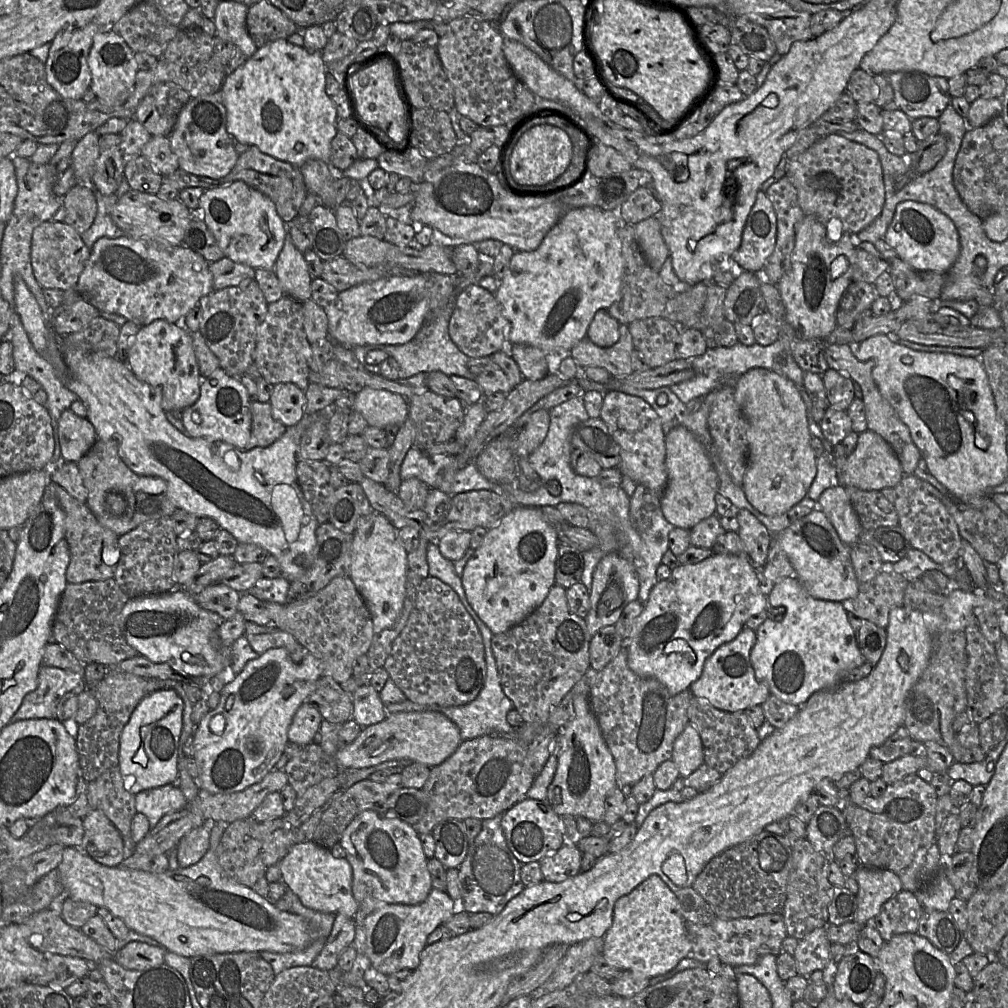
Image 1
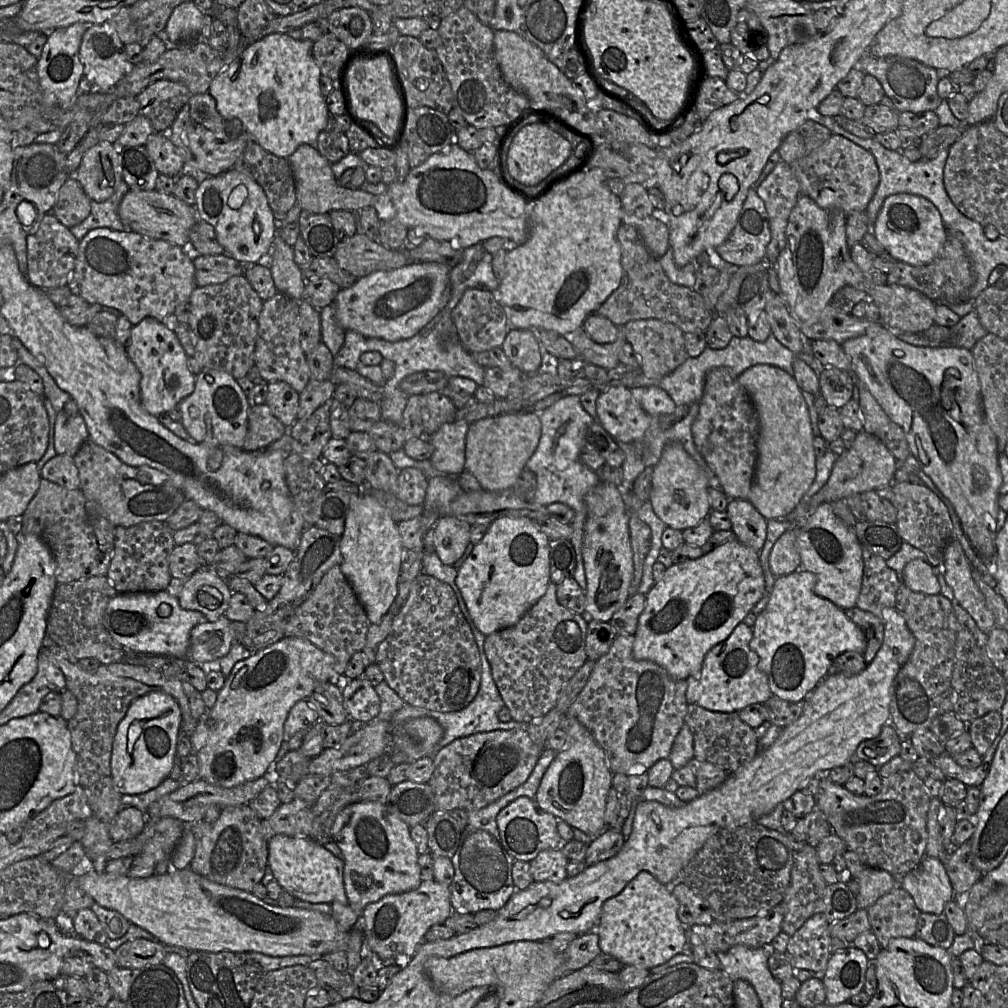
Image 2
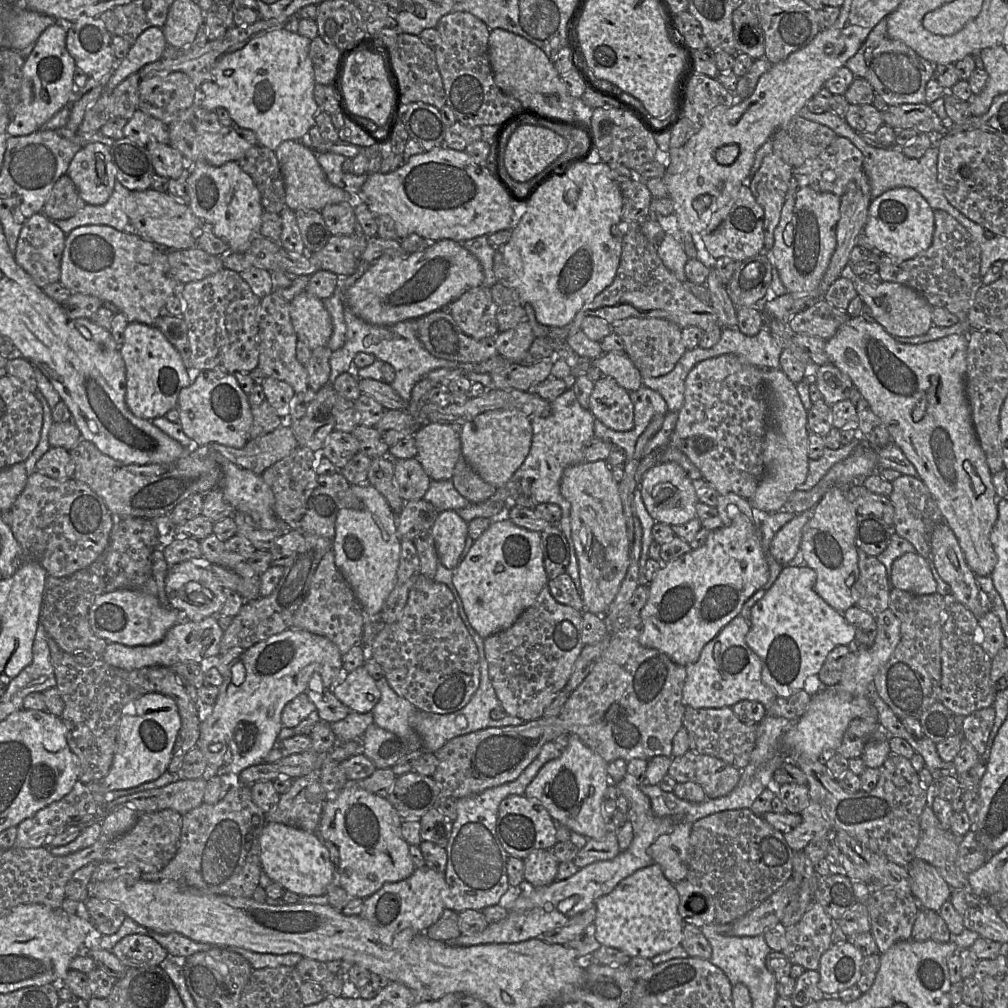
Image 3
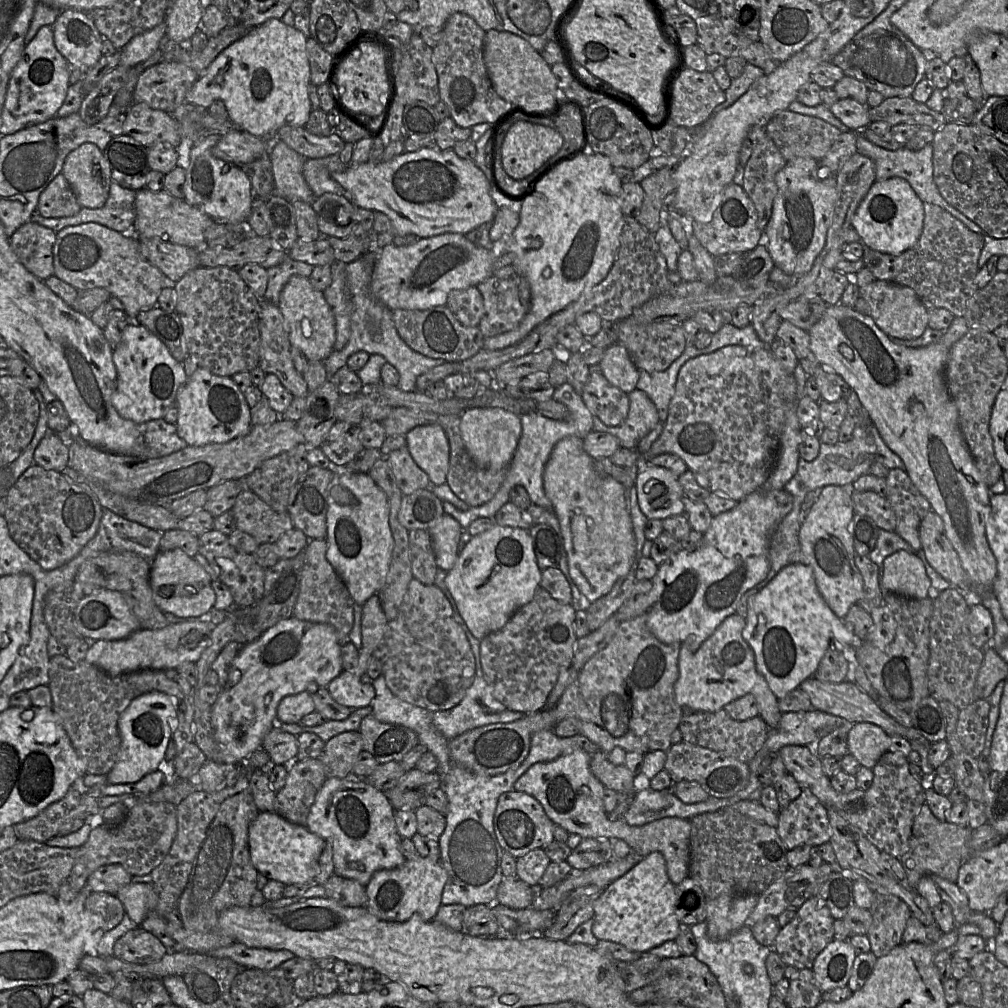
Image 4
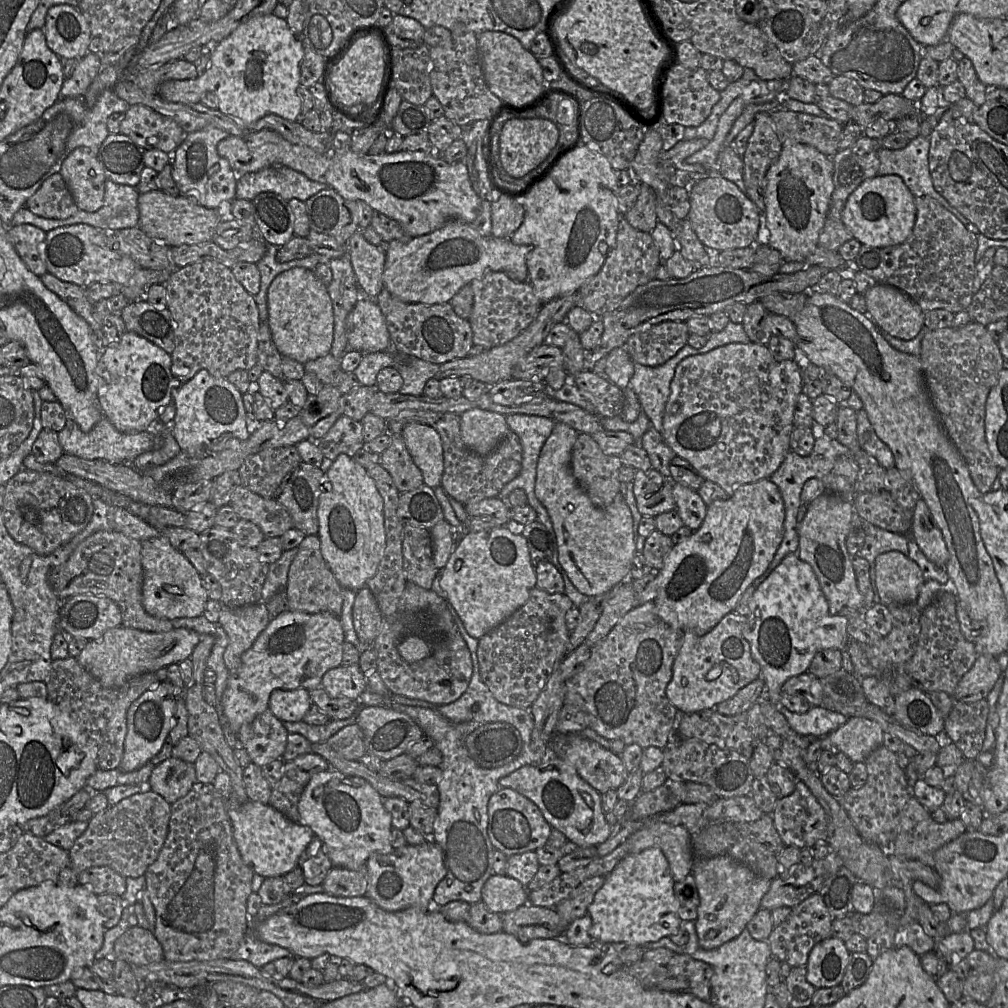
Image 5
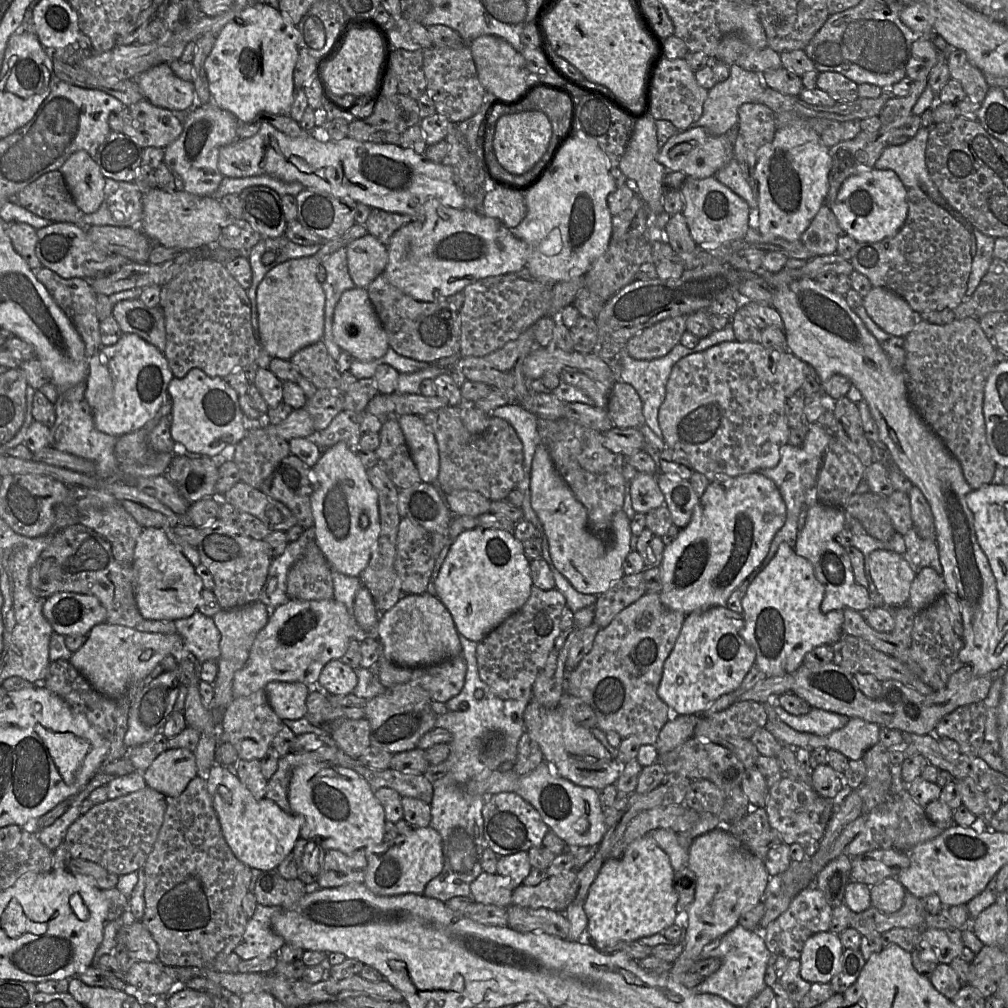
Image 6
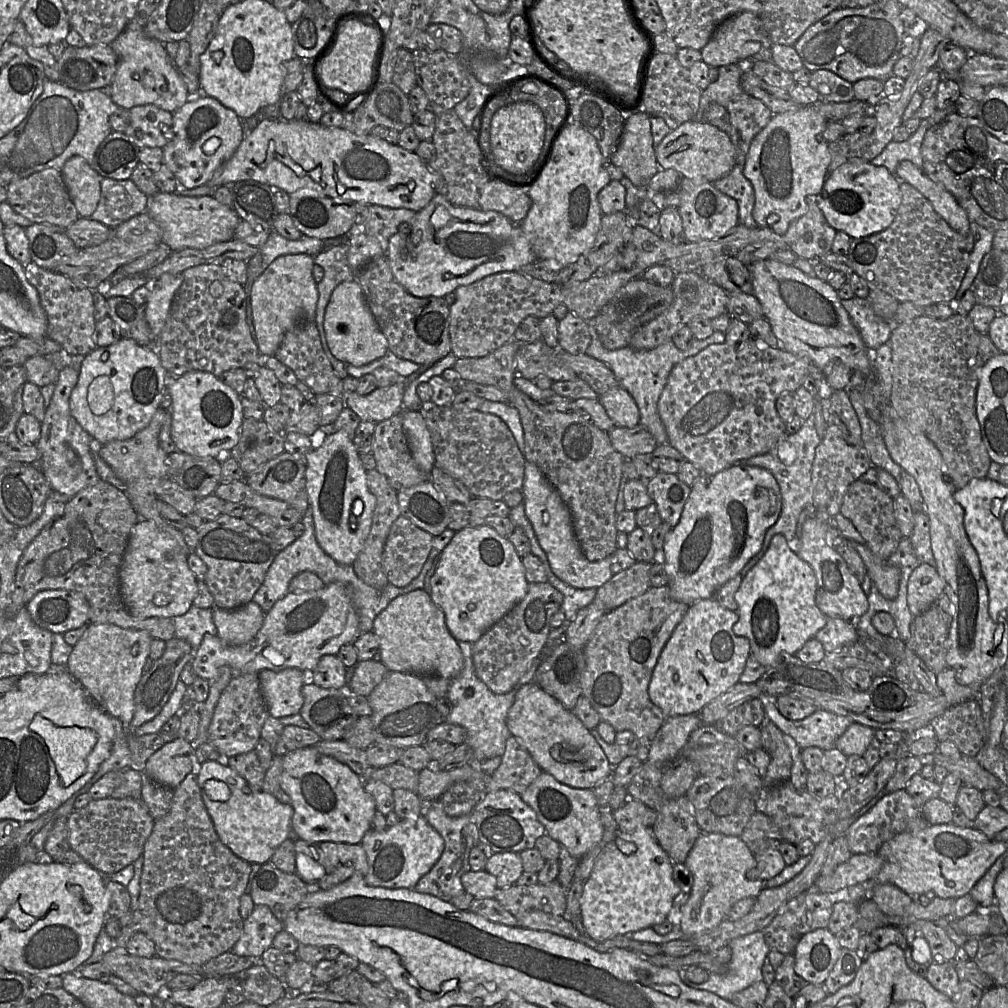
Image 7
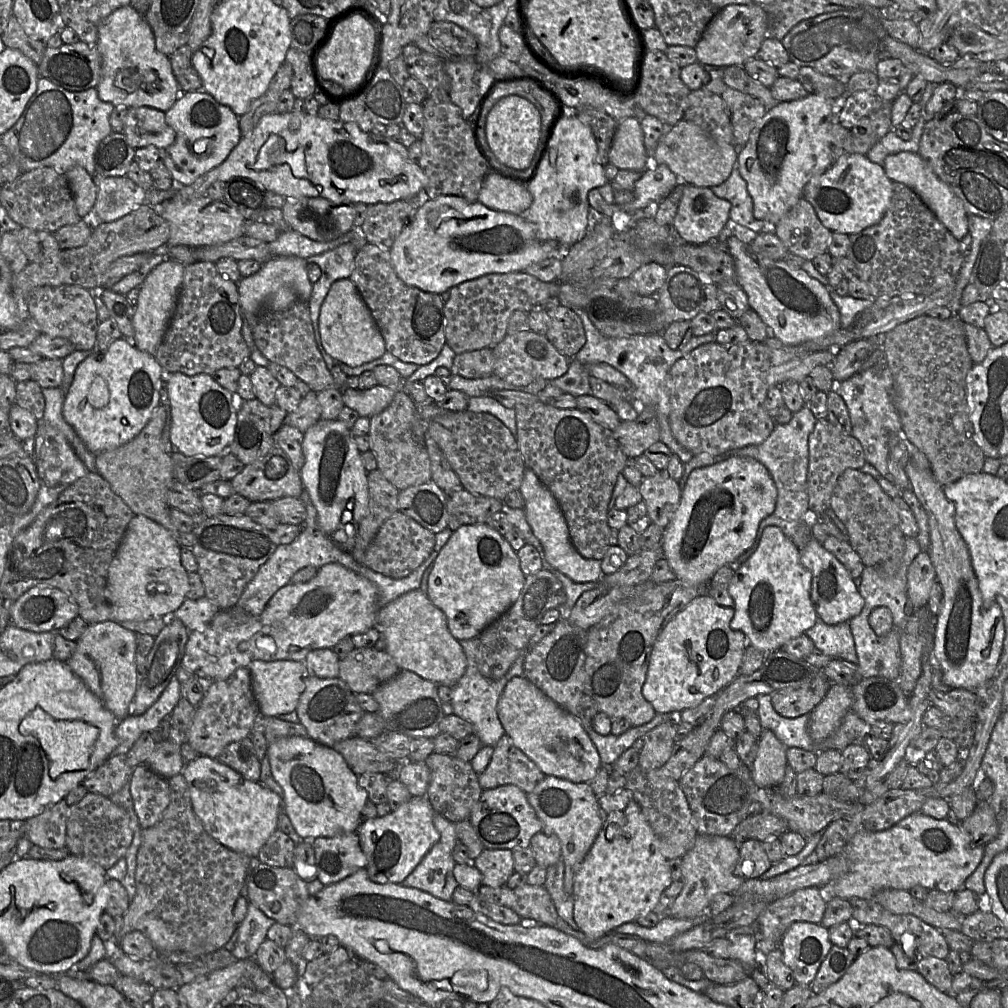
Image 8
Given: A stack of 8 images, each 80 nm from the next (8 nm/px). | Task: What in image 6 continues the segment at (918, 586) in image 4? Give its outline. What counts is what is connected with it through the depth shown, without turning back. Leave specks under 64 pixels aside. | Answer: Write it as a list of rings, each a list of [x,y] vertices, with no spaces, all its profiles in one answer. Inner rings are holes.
[[[874,550],[868,556],[868,566],[885,606],[899,608],[908,605],[910,588],[917,573],[903,554]]]

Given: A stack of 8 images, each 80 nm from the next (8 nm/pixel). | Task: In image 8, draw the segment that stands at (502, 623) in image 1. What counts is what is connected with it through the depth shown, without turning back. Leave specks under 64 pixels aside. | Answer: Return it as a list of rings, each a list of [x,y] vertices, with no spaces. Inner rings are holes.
[[[486,524],[461,526],[453,531],[431,565],[427,596],[446,616],[456,640],[473,639],[516,602],[526,576],[511,545]]]

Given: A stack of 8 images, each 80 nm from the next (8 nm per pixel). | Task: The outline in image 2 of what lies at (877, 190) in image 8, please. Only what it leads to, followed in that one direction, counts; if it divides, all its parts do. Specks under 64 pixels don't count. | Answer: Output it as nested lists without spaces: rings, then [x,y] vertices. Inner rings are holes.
[[[908,193],[888,196],[869,232],[895,260],[913,266],[924,266],[936,259],[947,236],[941,214],[934,204],[924,197]]]

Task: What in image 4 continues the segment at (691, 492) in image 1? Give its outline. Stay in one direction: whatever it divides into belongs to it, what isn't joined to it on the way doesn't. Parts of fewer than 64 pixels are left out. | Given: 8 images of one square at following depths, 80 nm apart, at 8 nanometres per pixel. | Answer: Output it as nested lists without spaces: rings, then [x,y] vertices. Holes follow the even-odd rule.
[[[649,464],[638,471],[635,485],[639,507],[648,519],[684,514],[684,490],[671,470]]]

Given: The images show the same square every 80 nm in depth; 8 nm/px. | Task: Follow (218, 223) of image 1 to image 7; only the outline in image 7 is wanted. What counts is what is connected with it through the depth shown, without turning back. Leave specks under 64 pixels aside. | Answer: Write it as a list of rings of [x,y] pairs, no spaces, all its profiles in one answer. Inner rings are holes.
[[[204,94],[192,96],[175,111],[173,125],[174,137],[162,148],[163,163],[175,175],[179,186],[186,189],[207,184],[215,170],[234,154],[244,138],[244,121],[233,110]],[[210,138],[220,139],[220,145],[213,153],[206,154],[203,146]]]

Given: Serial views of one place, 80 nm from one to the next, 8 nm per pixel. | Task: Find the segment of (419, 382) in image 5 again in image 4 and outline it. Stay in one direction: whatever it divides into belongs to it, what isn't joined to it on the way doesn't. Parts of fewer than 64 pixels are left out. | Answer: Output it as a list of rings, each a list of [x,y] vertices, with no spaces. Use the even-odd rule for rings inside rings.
[[[364,255],[346,264],[346,281],[352,309],[351,333],[345,347],[339,351],[333,350],[323,361],[327,371],[327,379],[331,380],[340,368],[346,366],[347,360],[352,354],[364,351],[369,354],[382,355],[399,372],[400,379],[397,387],[404,392],[414,392],[416,391],[416,380],[420,375],[447,361],[430,358],[414,351],[399,336],[392,320],[391,310],[378,301],[370,291],[373,267],[373,255]]]

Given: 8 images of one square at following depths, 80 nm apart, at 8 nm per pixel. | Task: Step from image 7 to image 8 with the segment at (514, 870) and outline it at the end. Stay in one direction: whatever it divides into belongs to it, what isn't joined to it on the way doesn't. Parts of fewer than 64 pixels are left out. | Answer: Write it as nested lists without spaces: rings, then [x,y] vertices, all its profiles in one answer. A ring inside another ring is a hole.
[[[484,849],[475,859],[473,866],[482,875],[482,885],[489,887],[505,886],[514,873],[512,851],[508,849]]]

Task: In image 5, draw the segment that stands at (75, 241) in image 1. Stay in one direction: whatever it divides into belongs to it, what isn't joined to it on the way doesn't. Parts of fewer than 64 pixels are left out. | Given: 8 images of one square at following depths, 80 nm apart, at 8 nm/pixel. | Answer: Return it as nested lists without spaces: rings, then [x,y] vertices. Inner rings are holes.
[[[28,223],[8,227],[9,238],[18,255],[37,276],[48,271],[45,262],[46,233],[43,229]]]

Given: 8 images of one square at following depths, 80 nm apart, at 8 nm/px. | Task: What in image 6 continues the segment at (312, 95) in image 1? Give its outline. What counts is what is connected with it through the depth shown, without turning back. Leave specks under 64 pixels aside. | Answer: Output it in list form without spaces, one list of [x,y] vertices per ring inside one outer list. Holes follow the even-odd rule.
[[[267,3],[245,8],[217,35],[212,50],[205,61],[205,71],[211,99],[219,108],[233,114],[238,121],[250,122],[258,113],[269,112],[288,115],[293,102],[294,68],[299,56],[299,32],[279,9]],[[160,63],[139,74],[135,81],[146,101],[183,115],[195,107],[196,93],[192,81],[179,78],[168,63]]]

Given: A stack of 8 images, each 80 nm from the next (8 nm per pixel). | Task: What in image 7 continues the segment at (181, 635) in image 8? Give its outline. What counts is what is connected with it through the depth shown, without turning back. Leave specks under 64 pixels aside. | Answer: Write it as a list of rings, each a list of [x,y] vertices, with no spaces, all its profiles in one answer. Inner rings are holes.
[[[174,637],[165,642],[165,650],[162,656],[152,663],[151,668],[143,674],[136,687],[134,694],[135,711],[127,727],[128,734],[133,734],[139,726],[152,720],[160,713],[180,680],[183,667],[192,659],[193,650],[186,641]]]

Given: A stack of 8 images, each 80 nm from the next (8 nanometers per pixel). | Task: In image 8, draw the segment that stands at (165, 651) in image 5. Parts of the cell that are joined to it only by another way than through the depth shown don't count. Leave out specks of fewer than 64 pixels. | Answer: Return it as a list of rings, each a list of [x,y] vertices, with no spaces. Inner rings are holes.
[[[103,621],[88,625],[66,663],[117,720],[122,720],[129,715],[129,707],[136,693],[136,652],[136,632],[116,621]]]

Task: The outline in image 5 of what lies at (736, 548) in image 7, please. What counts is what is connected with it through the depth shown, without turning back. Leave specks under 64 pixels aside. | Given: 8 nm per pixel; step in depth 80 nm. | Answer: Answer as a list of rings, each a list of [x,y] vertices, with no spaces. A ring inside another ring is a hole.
[[[761,479],[756,482],[748,483],[739,486],[734,494],[725,500],[717,500],[707,507],[707,513],[701,527],[693,531],[693,533],[683,542],[676,544],[672,547],[667,554],[663,567],[656,572],[658,591],[655,597],[655,605],[657,613],[660,618],[669,626],[685,631],[693,631],[698,635],[704,635],[714,628],[719,621],[728,613],[735,612],[734,608],[746,589],[752,585],[752,583],[761,577],[768,569],[780,543],[784,532],[785,521],[785,505],[782,495],[778,486],[769,479]]]

